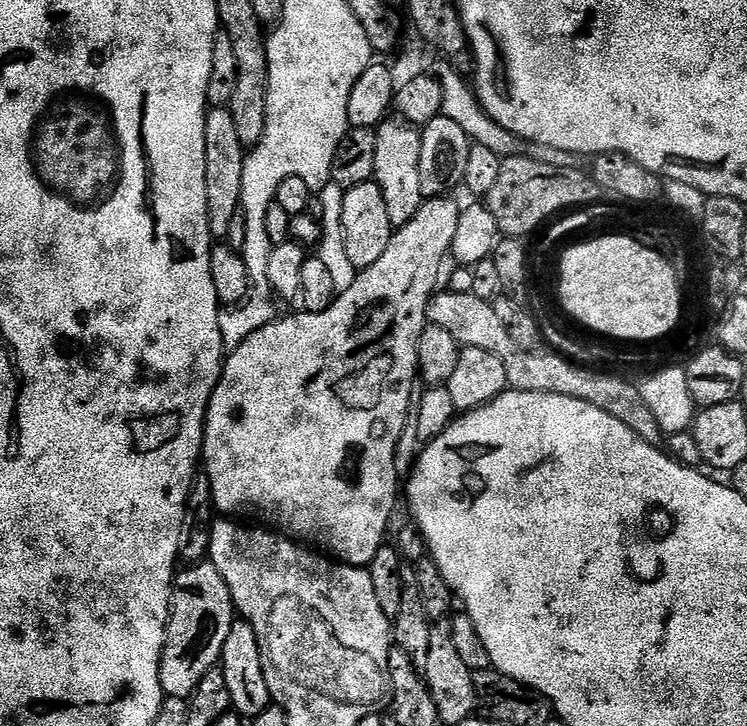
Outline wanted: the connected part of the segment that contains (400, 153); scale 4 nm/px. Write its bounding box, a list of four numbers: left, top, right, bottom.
[374,118,425,229]

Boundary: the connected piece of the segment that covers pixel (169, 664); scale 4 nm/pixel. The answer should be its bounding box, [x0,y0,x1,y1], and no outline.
[160,562,238,700]

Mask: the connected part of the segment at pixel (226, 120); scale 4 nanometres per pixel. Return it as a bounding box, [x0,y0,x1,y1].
[206,107,246,237]

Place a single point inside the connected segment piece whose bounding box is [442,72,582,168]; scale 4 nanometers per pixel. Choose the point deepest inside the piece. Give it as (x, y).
(459, 103)

